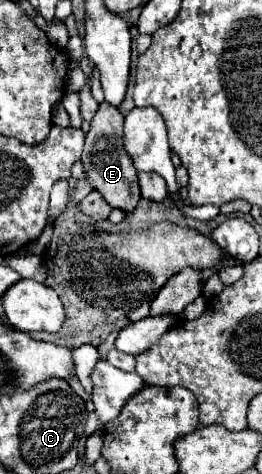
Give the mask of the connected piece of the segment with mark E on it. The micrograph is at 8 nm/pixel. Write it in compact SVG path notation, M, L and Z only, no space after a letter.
M102 102L90 122L90 132L86 134L82 166L86 170L86 180L90 182L90 186L100 192L112 208L122 208L122 212L132 214L142 200L142 194L138 186L138 172L122 146L122 124L124 116L120 114L120 110L110 106L108 102Z

